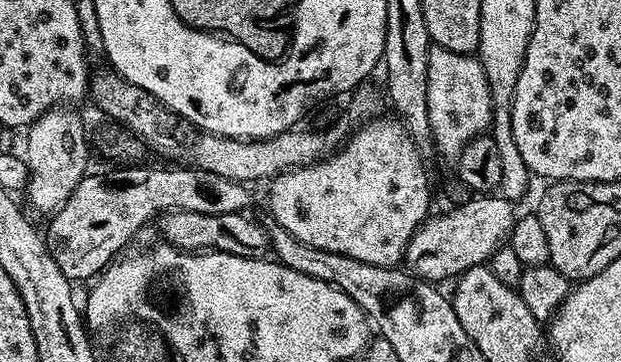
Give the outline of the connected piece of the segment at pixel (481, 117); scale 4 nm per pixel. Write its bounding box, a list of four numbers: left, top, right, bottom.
[429,48,493,153]

